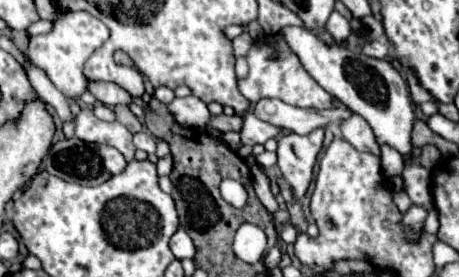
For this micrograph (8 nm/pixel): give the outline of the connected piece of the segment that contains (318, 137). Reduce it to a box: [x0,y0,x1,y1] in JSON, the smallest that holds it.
[278,128,324,200]

